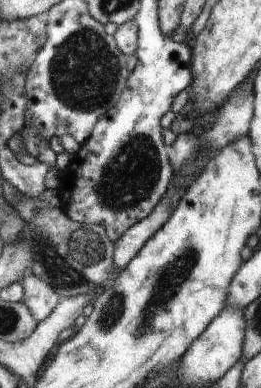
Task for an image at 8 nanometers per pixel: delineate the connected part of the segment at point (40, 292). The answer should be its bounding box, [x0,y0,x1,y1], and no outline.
[22,273,61,322]

